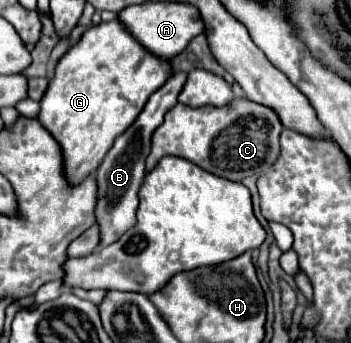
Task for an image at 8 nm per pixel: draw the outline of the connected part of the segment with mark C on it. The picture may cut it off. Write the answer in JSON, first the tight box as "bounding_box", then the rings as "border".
{"bounding_box":[147,98,283,182],"border":[[[235,98],[223,108],[189,108],[185,104],[175,104],[153,134],[153,148],[147,158],[147,172],[153,170],[163,156],[179,156],[215,176],[241,182],[247,176],[265,172],[277,160],[281,130],[283,126],[277,114],[271,108],[255,104],[251,100]]]}

